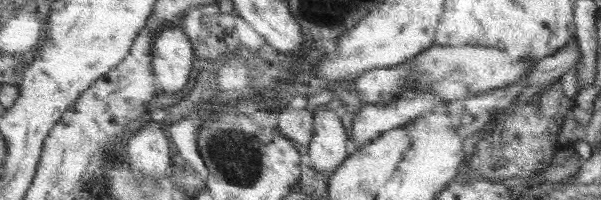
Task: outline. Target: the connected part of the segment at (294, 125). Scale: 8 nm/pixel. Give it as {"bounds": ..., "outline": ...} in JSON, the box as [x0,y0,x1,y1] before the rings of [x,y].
{"bounds":[278,106,314,149],"outline":[[[283,106],[278,109],[278,131],[283,136],[294,140],[305,149],[314,135],[314,111],[291,109]]]}

